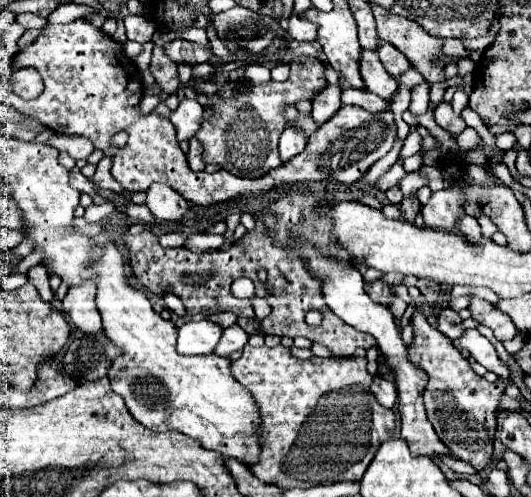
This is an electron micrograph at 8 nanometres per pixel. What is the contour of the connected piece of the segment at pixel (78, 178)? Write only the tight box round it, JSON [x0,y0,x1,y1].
[70,168,104,204]

